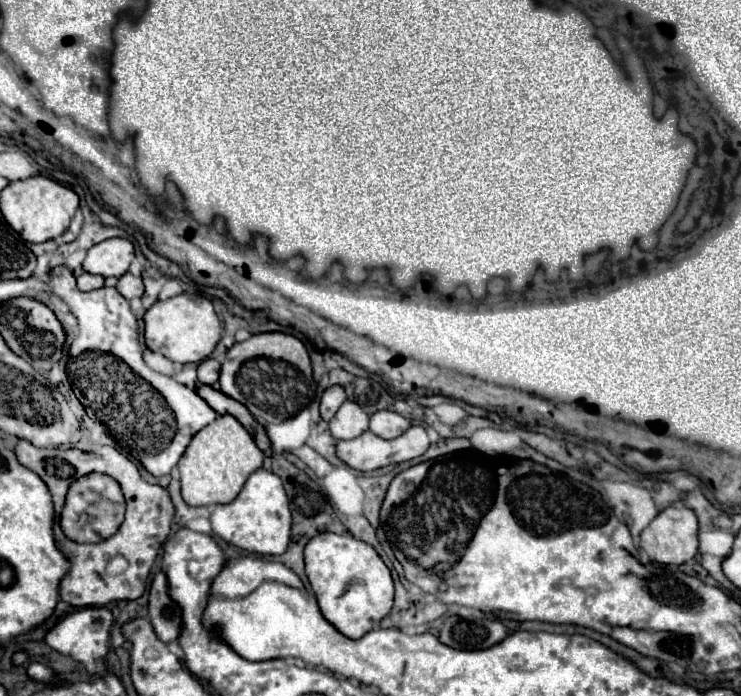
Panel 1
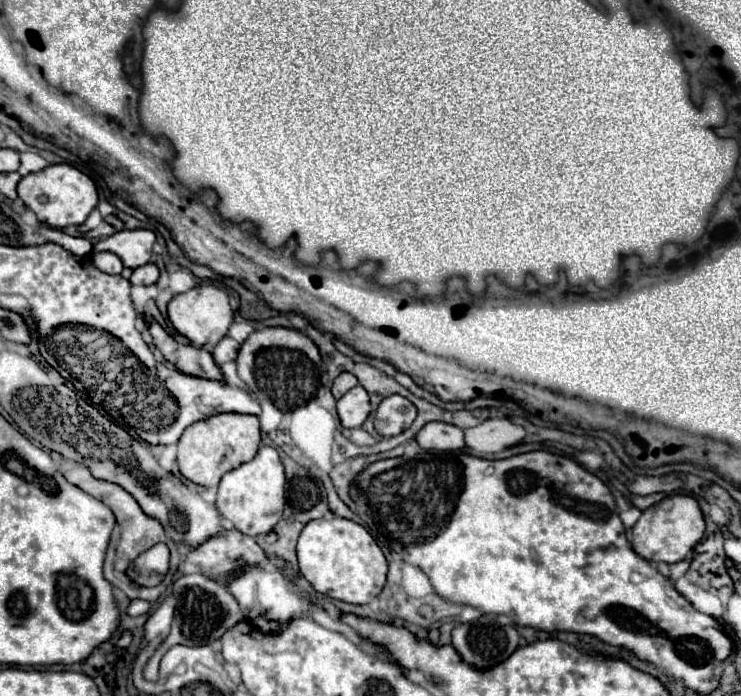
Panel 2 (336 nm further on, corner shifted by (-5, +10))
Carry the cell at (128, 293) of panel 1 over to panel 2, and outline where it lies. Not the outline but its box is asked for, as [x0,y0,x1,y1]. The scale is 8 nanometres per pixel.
[131,264,159,286]

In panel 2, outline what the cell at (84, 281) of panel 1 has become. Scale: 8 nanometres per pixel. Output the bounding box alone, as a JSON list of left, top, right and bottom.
[91,252,123,274]

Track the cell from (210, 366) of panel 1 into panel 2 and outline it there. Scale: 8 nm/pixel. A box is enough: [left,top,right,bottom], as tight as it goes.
[213,336,239,366]

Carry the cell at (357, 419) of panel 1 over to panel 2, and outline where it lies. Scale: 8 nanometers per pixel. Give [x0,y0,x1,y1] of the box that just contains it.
[337,386,371,428]

